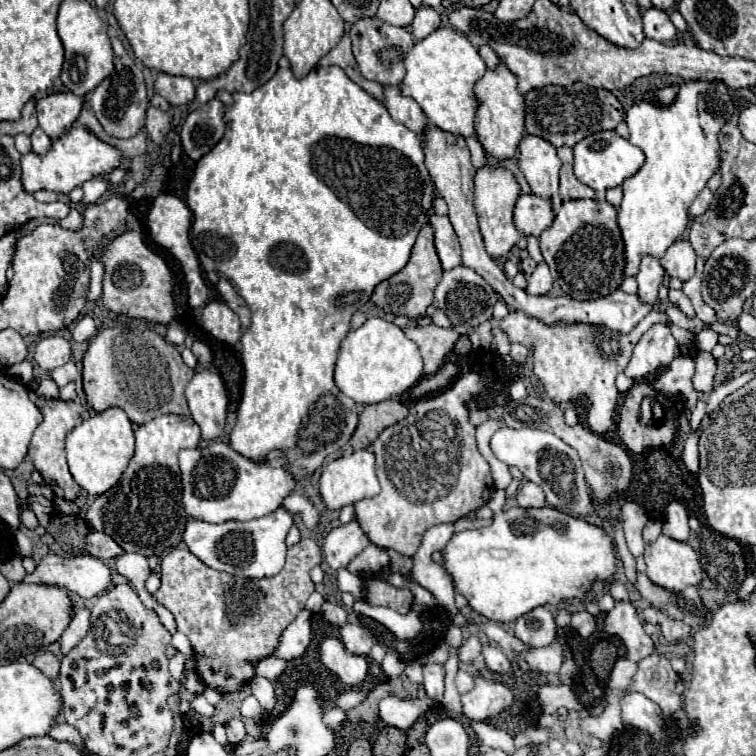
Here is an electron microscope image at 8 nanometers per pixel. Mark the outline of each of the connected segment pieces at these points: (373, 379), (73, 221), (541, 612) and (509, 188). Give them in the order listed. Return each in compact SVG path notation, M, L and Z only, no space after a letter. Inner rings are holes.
M369 318L361 328L351 330L341 342L339 358L335 364L335 384L357 404L367 406L397 398L415 386L421 376L423 360L419 348L393 322L387 322L383 318Z
M73 208L73 210L69 212L69 216L61 220L61 226L63 226L63 228L69 228L69 230L81 230L81 228L83 228L81 212L79 212L77 208Z
M539 606L517 618L513 632L531 648L543 648L555 640L555 618L545 606Z
M485 166L477 170L475 176L475 212L479 218L479 228L481 236L485 240L485 248L491 258L501 258L505 256L521 238L519 230L513 224L513 206L519 198L519 184L515 176L501 168L501 166Z

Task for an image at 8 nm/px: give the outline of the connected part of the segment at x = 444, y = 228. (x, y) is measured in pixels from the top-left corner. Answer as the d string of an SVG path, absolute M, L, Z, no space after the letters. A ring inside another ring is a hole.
M431 214L429 216L429 224L431 224L433 234L435 234L435 248L437 248L437 254L439 254L443 270L447 272L447 270L459 266L461 264L459 240L455 238L455 232L453 232L453 226L451 226L449 218Z

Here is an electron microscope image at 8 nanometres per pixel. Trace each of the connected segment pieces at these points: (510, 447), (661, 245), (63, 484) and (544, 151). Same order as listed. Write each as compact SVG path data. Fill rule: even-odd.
M503 426L493 434L491 450L501 462L519 468L527 480L539 484L545 490L549 506L559 506L559 510L567 510L567 514L583 514L583 518L587 518L593 510L579 454L555 434L533 426L523 426L519 430Z
M681 82L681 90L671 106L659 106L643 96L635 106L631 106L625 114L625 122L629 126L629 142L639 146L645 154L643 168L623 182L623 202L617 210L617 224L621 230L623 246L625 246L625 268L623 276L637 276L639 262L643 256L661 258L665 250L685 232L689 222L689 206L695 196L705 188L707 180L721 162L721 146L719 146L719 130L729 122L735 114L735 100L729 94L729 88L723 82Z
M29 392L31 402L35 402L35 406L41 410L43 414L43 422L37 426L31 446L29 446L29 456L35 464L35 470L43 476L45 484L51 486L51 490L55 492L55 496L65 498L65 500L75 500L79 496L79 484L73 480L73 476L69 474L67 468L67 460L65 460L65 434L71 432L77 424L81 424L81 406L77 402L65 402L65 400L45 400L41 396L37 396L35 392Z
M527 134L519 144L517 164L535 196L545 200L557 196L561 160L547 140Z

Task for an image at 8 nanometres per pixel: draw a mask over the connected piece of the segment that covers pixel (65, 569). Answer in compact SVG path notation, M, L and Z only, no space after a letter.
M49 554L23 582L57 584L81 598L93 598L111 584L111 568L91 554L81 554L77 558Z

